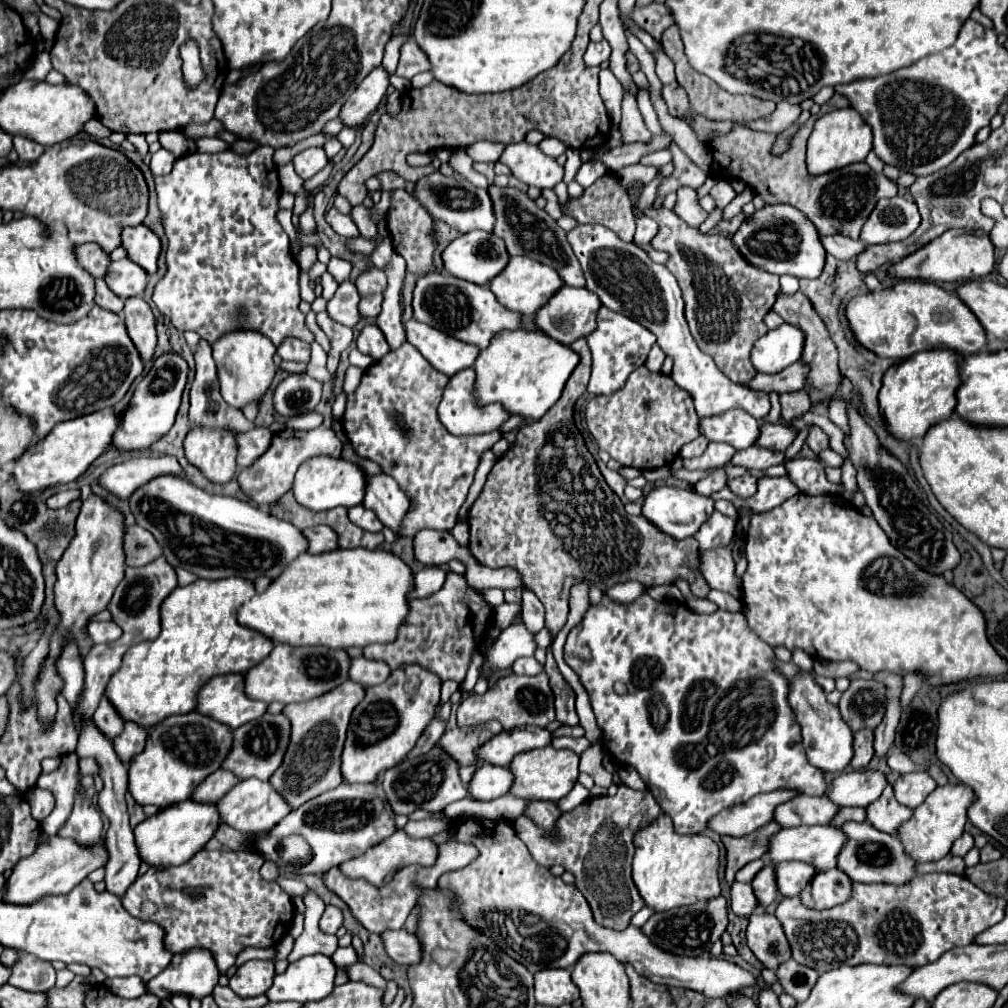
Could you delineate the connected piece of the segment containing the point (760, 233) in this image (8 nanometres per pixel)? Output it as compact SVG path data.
M766 205L748 217L732 237L734 247L754 267L766 269L776 275L794 275L816 279L822 273L826 251L820 243L816 227L792 205Z

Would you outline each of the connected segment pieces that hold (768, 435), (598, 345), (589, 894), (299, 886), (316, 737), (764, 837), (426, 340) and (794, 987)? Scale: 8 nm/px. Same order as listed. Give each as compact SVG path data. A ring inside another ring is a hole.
M764 423L760 425L760 437L756 445L786 451L794 439L796 439L796 431L792 427L784 423Z
M600 307L598 311L598 327L586 337L590 351L592 351L592 377L588 383L588 393L590 395L610 395L616 389L620 389L628 375L644 365L650 347L654 345L656 337L648 329L644 329L640 323L628 319L626 315L614 313L606 307Z
M618 785L618 793L614 797L590 797L576 809L564 813L556 821L552 833L534 825L530 817L518 817L514 829L540 865L562 865L566 871L574 873L576 887L590 903L594 919L600 925L626 929L632 915L644 907L644 901L632 881L632 837L660 813L660 805L654 801L654 795L648 789L638 791Z
M282 877L282 881L276 881L286 893L290 893L292 897L304 897L306 895L306 891L308 891L308 887L306 887L306 883L302 883L300 879L286 879L286 877Z
M344 681L330 693L306 703L292 703L284 707L284 715L290 721L290 745L286 757L276 773L270 777L270 785L286 799L290 809L298 809L306 801L342 785L340 755L346 741L346 729L354 707L362 701L364 687L354 681Z
M776 821L764 825L762 829L756 829L750 835L744 837L726 837L722 835L722 843L726 845L728 851L728 863L726 863L726 881L732 883L734 875L738 869L742 869L746 863L754 859L764 859L766 849L770 849L770 837L782 829Z
M416 319L406 321L404 329L408 343L414 345L434 369L446 373L448 377L456 375L466 367L472 367L480 353L478 347L448 337L442 331L432 329L430 325Z
M790 959L790 961L784 961L776 969L776 977L786 993L790 993L796 1001L804 1001L804 999L808 999L810 989L818 979L818 973L810 967L796 963L794 959Z

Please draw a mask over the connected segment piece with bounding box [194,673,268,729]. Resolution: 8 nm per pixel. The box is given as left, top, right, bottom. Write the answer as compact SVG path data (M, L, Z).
M218 675L218 677L212 677L210 681L206 681L198 695L196 695L196 713L202 713L206 717L212 717L214 721L218 723L224 723L228 725L230 729L236 729L248 721L254 721L258 717L262 717L262 713L266 713L266 703L262 701L250 701L246 695L244 695L244 675Z

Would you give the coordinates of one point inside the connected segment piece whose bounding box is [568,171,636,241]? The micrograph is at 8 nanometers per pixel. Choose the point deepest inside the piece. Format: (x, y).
(606, 202)

